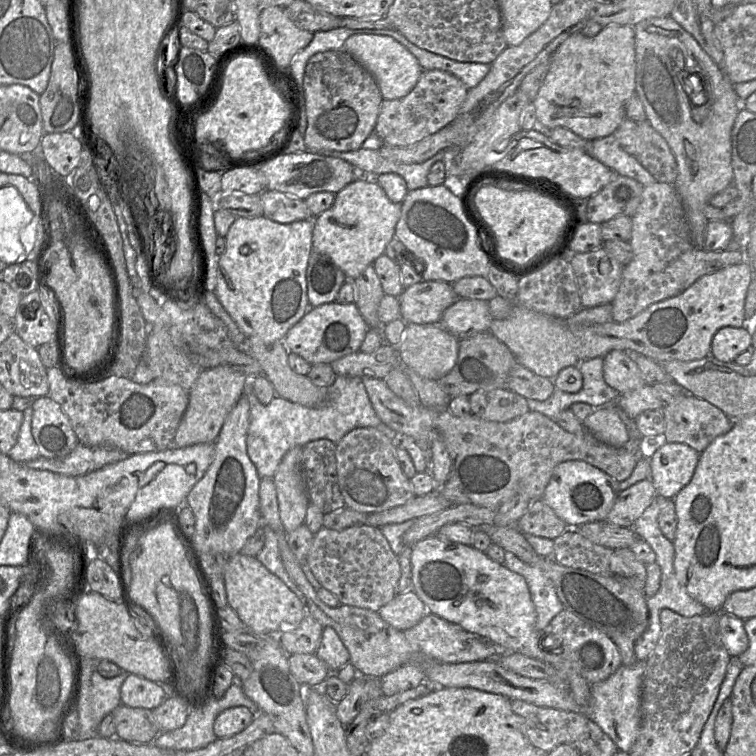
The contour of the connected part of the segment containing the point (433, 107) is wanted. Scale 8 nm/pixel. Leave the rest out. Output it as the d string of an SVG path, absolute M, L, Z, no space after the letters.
M437 69L424 70L415 87L406 96L395 100L383 99L375 126L375 132L387 145L398 147L414 145L441 130L456 118L466 99L468 90L469 89L460 79L448 72Z

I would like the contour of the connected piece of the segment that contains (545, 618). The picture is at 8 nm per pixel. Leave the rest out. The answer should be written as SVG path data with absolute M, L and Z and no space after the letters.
M505 551L504 566L522 575L528 585L531 600L536 611L536 629L543 629L564 609L553 582L538 568L533 567L510 551Z

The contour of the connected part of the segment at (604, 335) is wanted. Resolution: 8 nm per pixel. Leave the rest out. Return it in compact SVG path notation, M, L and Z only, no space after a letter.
M747 260L722 268L700 277L678 295L654 303L621 323L569 325L566 318L514 303L510 315L493 319L488 331L506 344L519 364L549 379L554 379L565 367L604 357L612 350L638 352L657 363L699 360L710 354L712 339L720 328L743 326L746 294L752 279L753 270Z

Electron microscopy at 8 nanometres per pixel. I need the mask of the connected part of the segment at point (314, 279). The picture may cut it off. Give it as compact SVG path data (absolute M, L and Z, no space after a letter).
M312 236L312 252L308 260L308 266L306 270L306 281L307 281L307 296L309 305L311 307L318 307L325 303L336 302L337 295L341 286L345 283L345 281L347 281L346 275L340 268L336 266L336 264L329 257L324 256L319 252L313 251L313 236Z

